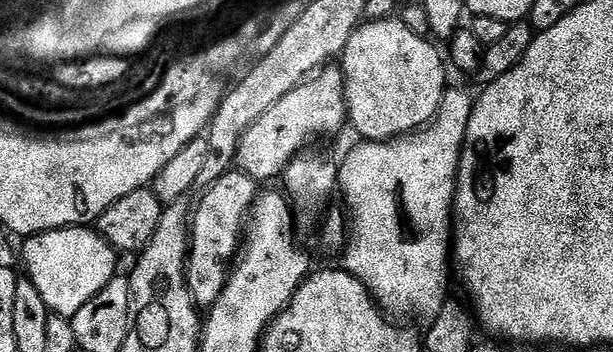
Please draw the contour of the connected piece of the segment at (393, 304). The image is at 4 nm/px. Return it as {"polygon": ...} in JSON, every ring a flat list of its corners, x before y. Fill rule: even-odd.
{"polygon":[[448,87,430,124,395,140,363,140,356,148,348,150,344,160,338,161,337,188,341,196,343,192,347,212,351,215,341,267,367,287,388,317,403,322,416,320,420,326,426,326,441,314,441,306,449,299,447,272,449,276,449,261,453,256,455,183,459,181,459,155,472,107,473,96,465,89]]}

